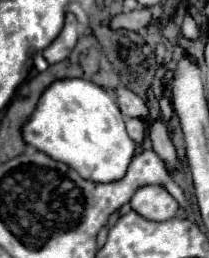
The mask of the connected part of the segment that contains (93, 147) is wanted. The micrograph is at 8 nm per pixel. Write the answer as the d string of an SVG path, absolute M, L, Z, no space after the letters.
M59 79L59 81L51 83L43 91L33 115L23 123L21 137L27 145L47 153L55 161L67 163L69 167L79 171L79 175L83 175L83 179L95 181L95 183L109 183L109 181L121 179L135 153L135 141L129 139L129 135L125 131L125 123L123 123L117 103L115 103L115 97L109 91L105 91L103 87L99 87L87 79Z

